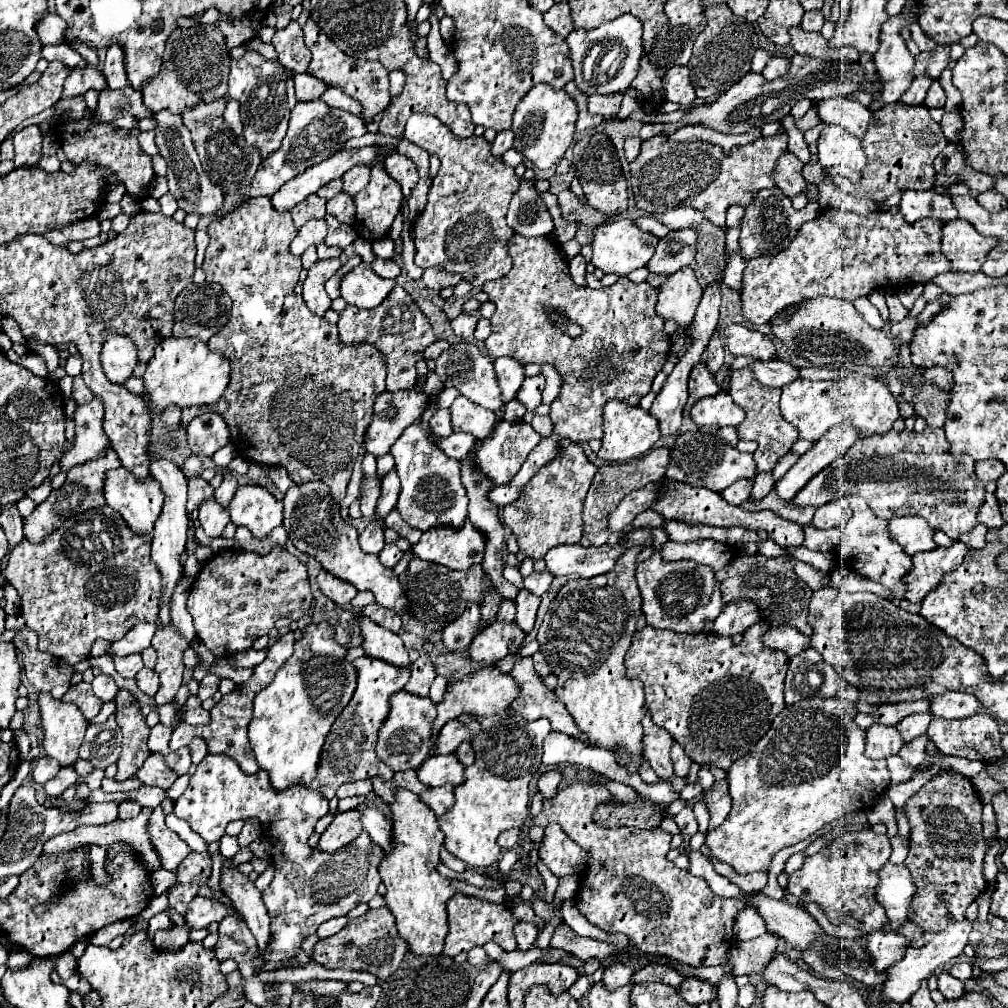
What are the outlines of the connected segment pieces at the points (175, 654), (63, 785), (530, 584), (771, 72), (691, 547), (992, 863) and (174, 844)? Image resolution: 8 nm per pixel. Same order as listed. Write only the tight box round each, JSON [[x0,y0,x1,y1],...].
[[151,621,188,704],[44,768,78,798],[524,572,554,596],[762,56,790,82],[660,540,740,572],[984,840,1000,886],[146,808,190,872]]

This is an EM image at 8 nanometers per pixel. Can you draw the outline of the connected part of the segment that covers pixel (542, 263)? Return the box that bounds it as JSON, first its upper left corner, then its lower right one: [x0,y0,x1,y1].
[482,234,670,508]

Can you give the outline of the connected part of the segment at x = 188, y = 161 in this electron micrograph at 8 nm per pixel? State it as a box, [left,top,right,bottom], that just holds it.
[154,110,224,216]

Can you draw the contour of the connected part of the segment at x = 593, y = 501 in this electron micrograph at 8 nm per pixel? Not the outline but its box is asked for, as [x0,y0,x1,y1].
[580,448,670,546]

